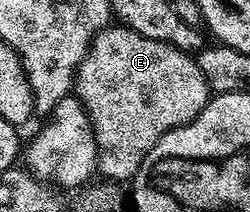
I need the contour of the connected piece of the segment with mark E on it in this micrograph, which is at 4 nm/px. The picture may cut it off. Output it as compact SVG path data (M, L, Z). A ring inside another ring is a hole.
M108 25L92 42L85 60L80 64L75 79L77 97L91 117L95 129L95 142L99 145L97 170L104 179L115 184L130 183L141 168L145 156L174 126L189 124L207 106L209 91L207 81L198 61L188 51L149 40L127 26Z

